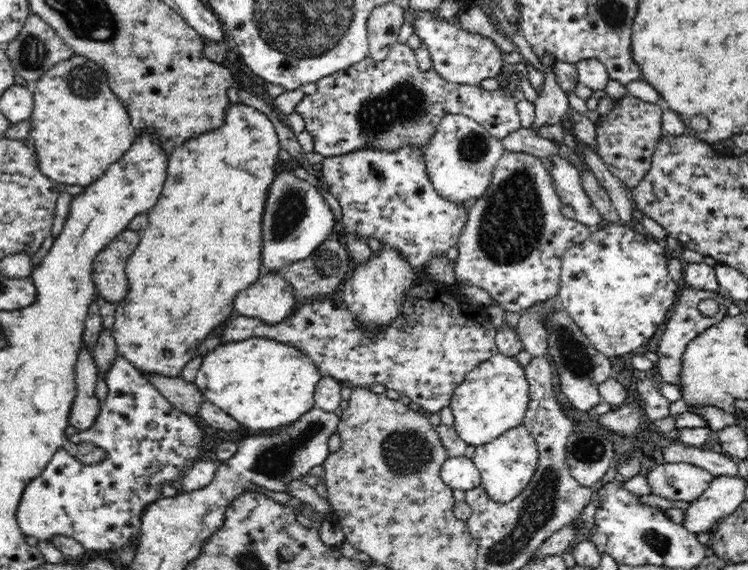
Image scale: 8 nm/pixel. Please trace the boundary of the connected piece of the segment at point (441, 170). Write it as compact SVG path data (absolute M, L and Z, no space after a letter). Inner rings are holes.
M447 114L436 126L434 136L422 150L426 159L426 173L442 198L454 204L470 206L486 194L498 162L505 154L500 139L464 114Z

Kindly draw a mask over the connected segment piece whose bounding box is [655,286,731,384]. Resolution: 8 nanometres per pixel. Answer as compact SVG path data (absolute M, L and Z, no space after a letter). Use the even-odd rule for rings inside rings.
M688 286L680 292L678 302L676 302L676 306L674 306L674 310L672 310L668 322L664 325L664 332L662 332L662 336L660 336L658 348L655 351L658 355L655 376L660 381L668 382L670 384L679 384L681 358L686 345L701 332L704 332L706 329L709 329L710 326L720 322L726 317L730 305L729 298L721 296L720 293L693 289ZM706 299L712 299L720 305L718 312L713 316L704 315L700 313L700 310L698 309L699 303Z

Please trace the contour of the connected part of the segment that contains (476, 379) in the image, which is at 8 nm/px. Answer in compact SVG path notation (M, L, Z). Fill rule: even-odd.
M500 352L476 365L456 386L449 407L454 416L456 432L468 445L486 444L506 430L523 424L529 404L529 384L525 368L516 357Z

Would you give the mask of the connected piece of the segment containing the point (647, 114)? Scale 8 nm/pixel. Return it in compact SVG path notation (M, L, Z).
M628 94L614 104L609 114L601 115L595 122L597 154L610 173L630 189L636 187L642 177L650 171L654 149L662 138L663 108L657 104L640 101Z

